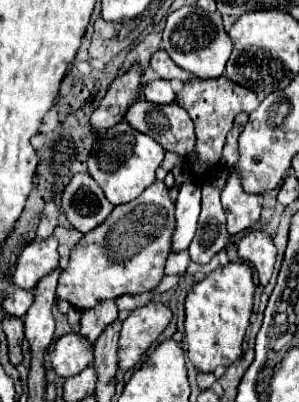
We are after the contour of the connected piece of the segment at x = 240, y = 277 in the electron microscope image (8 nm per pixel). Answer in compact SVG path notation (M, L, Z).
M245 261L217 267L205 279L193 285L185 297L185 335L189 359L199 371L215 371L219 365L229 367L243 353L243 337L253 309L253 273Z

